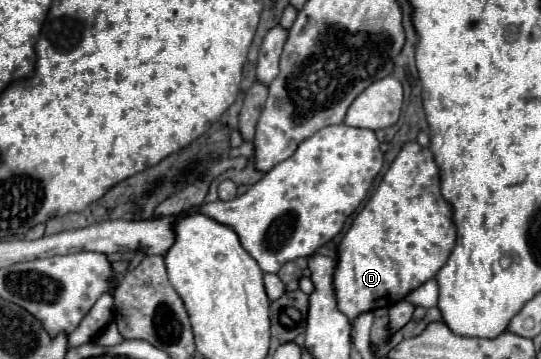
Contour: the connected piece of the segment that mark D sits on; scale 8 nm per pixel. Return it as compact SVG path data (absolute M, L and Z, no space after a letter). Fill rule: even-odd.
M407 142L397 158L391 162L381 184L365 204L365 208L351 222L347 234L337 244L337 266L333 274L333 288L337 298L337 308L349 318L357 314L371 312L377 308L389 308L403 300L411 290L419 288L445 266L457 238L457 228L453 224L453 208L441 196L441 178L435 164L433 152L419 146L417 142Z

